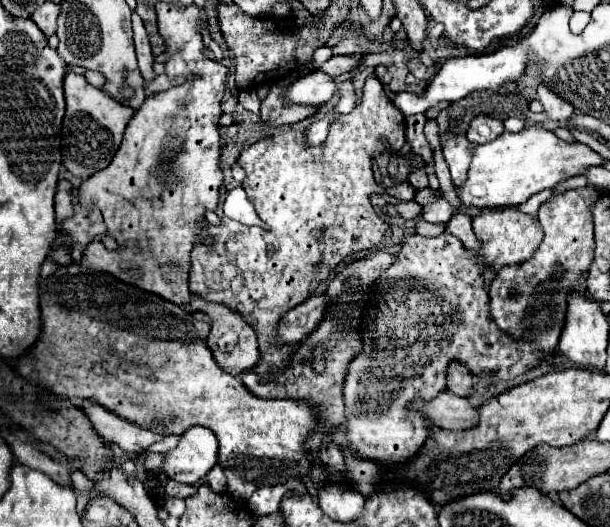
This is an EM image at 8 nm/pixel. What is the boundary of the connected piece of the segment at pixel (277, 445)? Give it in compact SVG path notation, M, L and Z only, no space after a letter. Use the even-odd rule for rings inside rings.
M72 263L68 267L60 267L54 275L48 277L46 281L46 293L40 295L40 305L42 305L42 333L40 333L40 339L36 341L36 345L30 349L30 353L26 353L24 357L20 357L16 361L16 367L20 371L22 377L26 377L28 381L34 381L42 387L46 387L50 393L54 395L62 395L62 397L82 397L82 399L94 399L96 403L100 403L102 407L110 409L112 413L116 413L118 417L124 417L126 421L132 421L136 425L142 425L146 429L154 429L156 425L164 423L164 429L162 433L164 435L182 435L186 429L194 427L194 425L202 425L202 427L208 427L216 439L218 439L218 465L222 467L226 479L228 479L228 493L236 499L236 501L248 501L250 495L264 487L264 485L278 485L278 483L286 483L288 477L290 479L302 479L302 477L312 477L312 481L316 483L316 487L324 485L326 481L326 473L320 465L314 465L310 461L310 457L306 455L306 439L312 437L312 433L318 429L318 409L306 401L292 401L292 399L260 399L252 393L248 393L248 389L242 385L242 379L240 377L234 377L226 371L222 371L218 367L218 363L214 361L210 349L206 347L206 337L210 333L210 323L204 323L204 321L196 321L192 317L190 311L170 303L170 301L164 301L162 297L158 295L152 295L152 293L146 293L138 287L132 287L128 283L122 283L106 273L100 273L100 271L94 271L94 269L82 269L80 265Z

